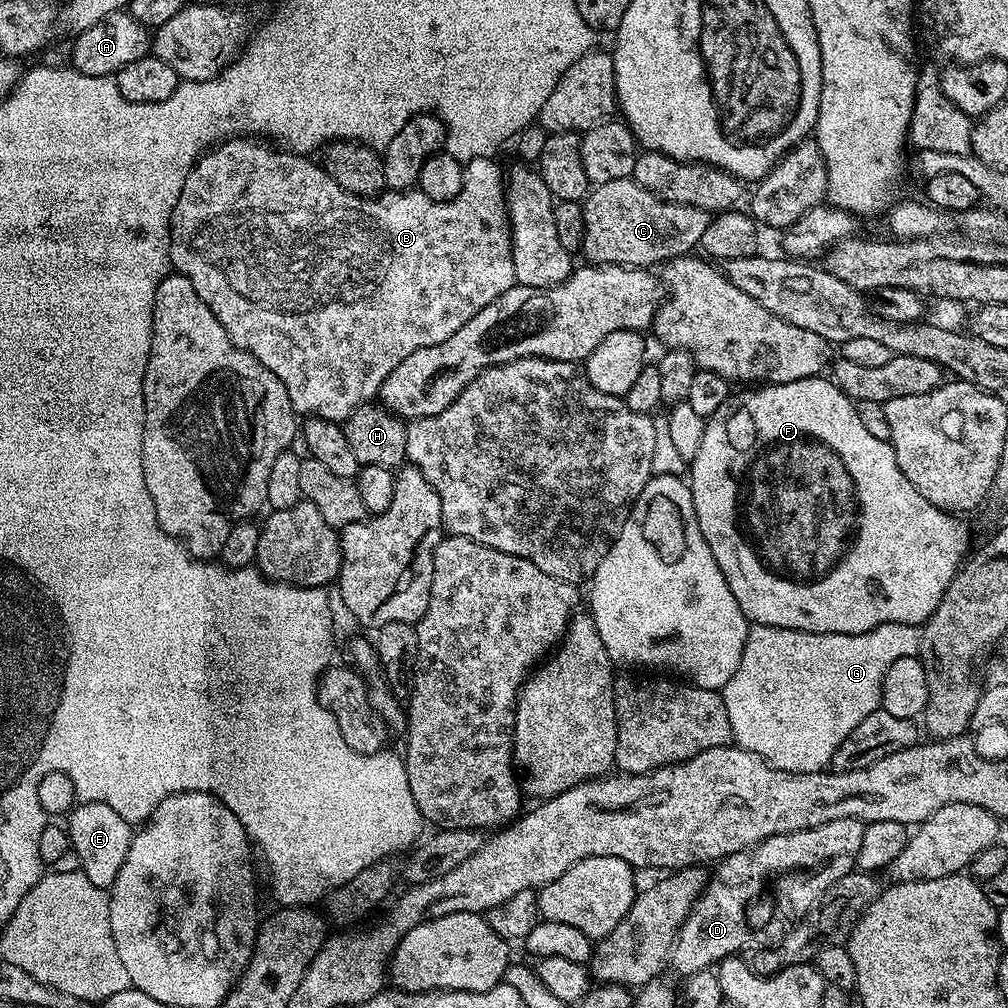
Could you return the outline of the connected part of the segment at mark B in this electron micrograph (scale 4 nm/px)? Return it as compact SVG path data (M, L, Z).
M229 138L203 153L186 178L182 194L172 208L172 233L170 234L170 258L172 268L179 275L190 278L190 286L198 290L198 298L210 306L214 318L222 322L226 334L244 352L250 352L266 370L270 370L286 386L292 409L301 417L317 416L343 422L358 406L375 401L380 394L382 382L398 362L406 362L414 350L426 346L438 346L462 330L474 314L486 310L506 290L515 288L514 258L512 257L512 230L508 223L506 199L506 172L492 158L478 158L464 164L462 190L450 202L430 202L419 190L394 192L385 190L378 196L365 198L355 196L338 186L334 178L324 172L315 159L304 154L269 146L256 138Z

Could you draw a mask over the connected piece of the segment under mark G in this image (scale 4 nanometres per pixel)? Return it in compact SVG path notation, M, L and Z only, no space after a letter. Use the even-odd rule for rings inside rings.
M883 624L862 634L838 634L837 632L799 632L795 628L769 628L752 626L748 629L746 646L742 650L742 662L738 662L738 670L734 670L734 678L726 682L722 690L726 714L730 718L730 730L735 747L745 748L767 760L775 768L783 772L822 772L831 765L832 756L842 746L842 742L852 733L854 726L862 722L871 712L880 708L882 698L882 682L886 678L886 670L898 662L898 658L907 656L919 657L922 646L922 627L918 624Z

